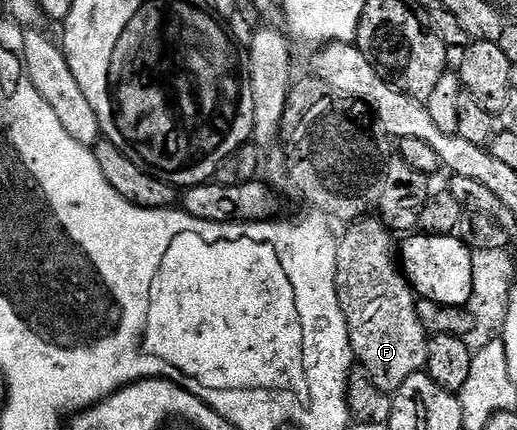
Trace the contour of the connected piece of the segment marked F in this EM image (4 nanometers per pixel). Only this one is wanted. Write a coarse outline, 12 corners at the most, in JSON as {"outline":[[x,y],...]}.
{"outline":[[376,218],[337,246],[352,355],[394,394],[428,367],[430,333]]}

